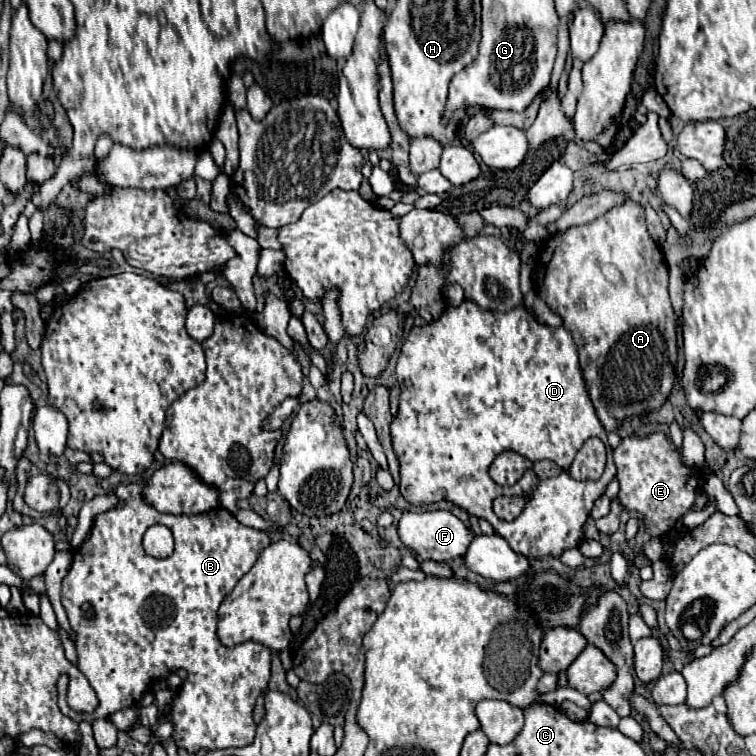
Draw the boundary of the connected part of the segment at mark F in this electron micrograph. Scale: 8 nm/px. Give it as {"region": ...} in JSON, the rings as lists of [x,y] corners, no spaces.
{"region":[[[427,510],[427,512],[405,512],[399,520],[399,538],[411,548],[419,560],[435,560],[447,562],[451,558],[459,558],[467,552],[467,546],[475,538],[473,532],[451,512],[447,510]]]}

